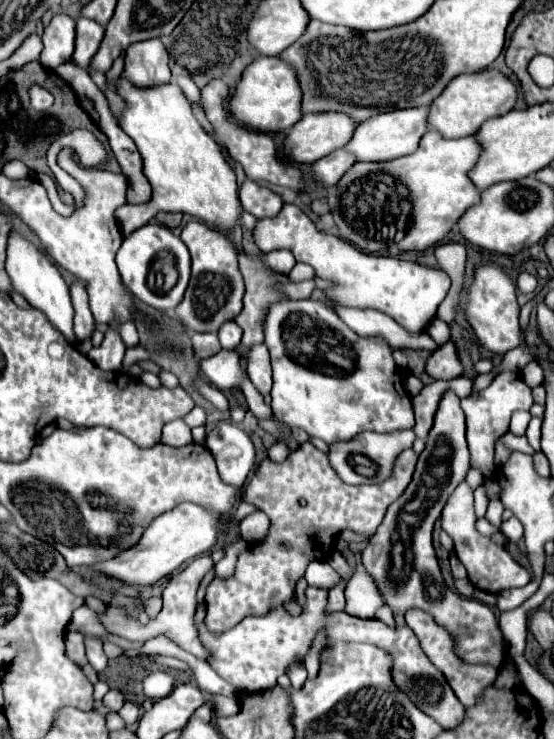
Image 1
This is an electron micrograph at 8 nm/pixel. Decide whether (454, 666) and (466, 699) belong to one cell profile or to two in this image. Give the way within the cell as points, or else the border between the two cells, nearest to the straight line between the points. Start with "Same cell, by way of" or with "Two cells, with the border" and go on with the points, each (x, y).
Same cell, by way of (458, 683)

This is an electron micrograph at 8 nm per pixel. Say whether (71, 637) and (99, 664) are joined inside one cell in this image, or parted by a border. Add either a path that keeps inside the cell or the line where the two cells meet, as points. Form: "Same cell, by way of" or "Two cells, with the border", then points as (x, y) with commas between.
Two cells, with the border (84, 635), (85, 653), (89, 663)

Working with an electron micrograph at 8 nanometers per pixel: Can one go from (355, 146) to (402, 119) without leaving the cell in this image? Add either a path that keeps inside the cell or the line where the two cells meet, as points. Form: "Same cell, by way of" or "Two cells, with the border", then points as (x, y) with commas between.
Same cell, by way of (379, 141)

